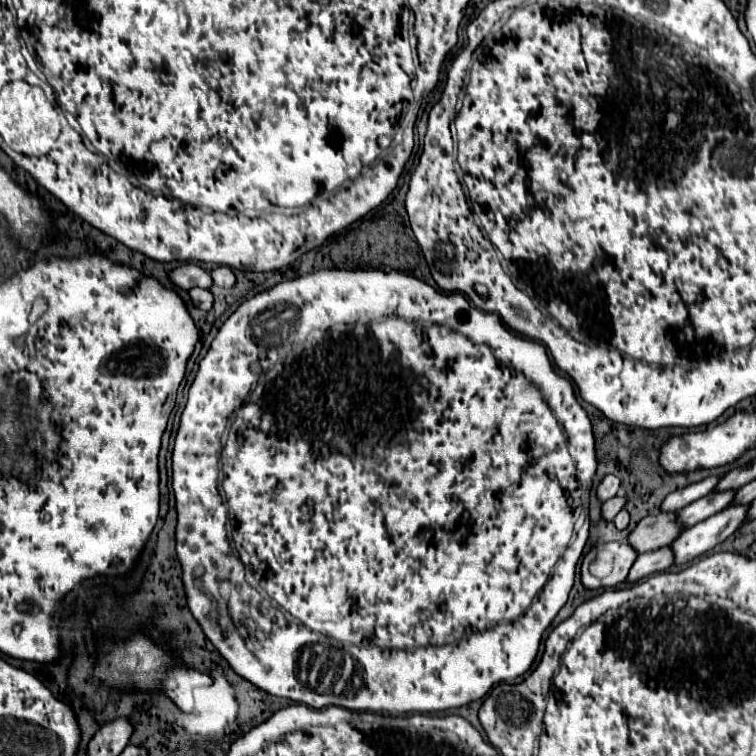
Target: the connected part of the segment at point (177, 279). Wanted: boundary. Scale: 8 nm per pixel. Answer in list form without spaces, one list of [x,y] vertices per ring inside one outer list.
[[[181,264],[179,268],[175,268],[171,272],[171,280],[175,282],[175,286],[179,286],[183,290],[191,290],[195,286],[211,288],[211,284],[213,284],[211,272],[197,264]]]

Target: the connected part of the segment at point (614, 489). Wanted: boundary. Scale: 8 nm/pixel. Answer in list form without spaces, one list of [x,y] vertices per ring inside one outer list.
[[[607,474],[607,476],[601,480],[599,488],[597,488],[597,496],[599,496],[599,500],[605,502],[605,500],[613,498],[613,496],[619,492],[619,486],[621,486],[619,478],[613,476],[613,474]]]

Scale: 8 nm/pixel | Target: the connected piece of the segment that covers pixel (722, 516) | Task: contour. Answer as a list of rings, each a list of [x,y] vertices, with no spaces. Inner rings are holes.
[[[731,504],[715,516],[687,528],[683,536],[671,544],[675,550],[675,564],[687,564],[725,542],[745,524],[749,508],[749,504]]]

